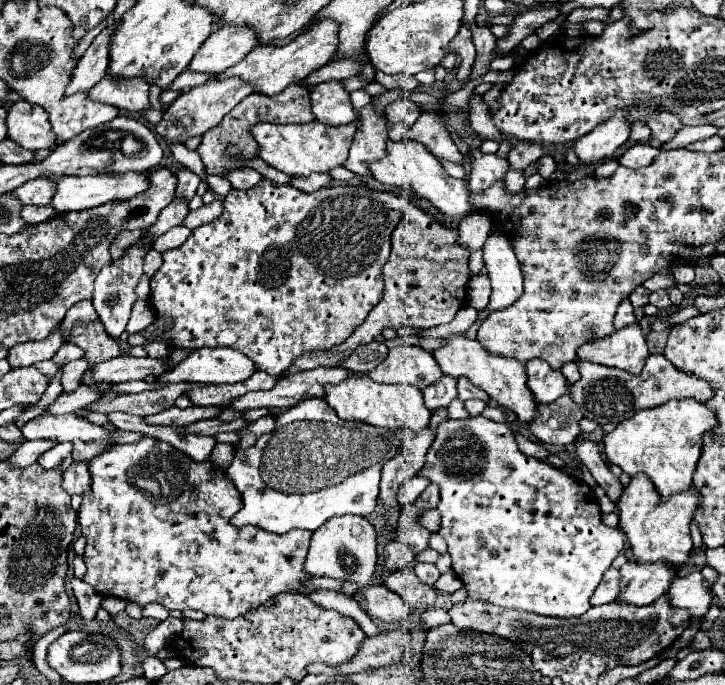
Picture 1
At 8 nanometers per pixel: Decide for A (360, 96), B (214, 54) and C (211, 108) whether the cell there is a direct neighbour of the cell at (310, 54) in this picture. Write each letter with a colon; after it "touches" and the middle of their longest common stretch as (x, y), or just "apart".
A: apart
B: touches (236, 62)
C: touches (236, 78)

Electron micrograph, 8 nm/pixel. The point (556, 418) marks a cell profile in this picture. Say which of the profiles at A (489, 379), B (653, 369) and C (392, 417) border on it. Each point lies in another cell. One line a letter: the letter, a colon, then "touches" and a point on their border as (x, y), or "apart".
A: touches (535, 415)
B: touches (576, 404)
C: apart

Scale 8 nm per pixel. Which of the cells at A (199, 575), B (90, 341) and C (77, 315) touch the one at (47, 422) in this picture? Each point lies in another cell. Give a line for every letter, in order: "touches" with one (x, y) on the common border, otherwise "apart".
A: touches (100, 452)
B: apart
C: apart

